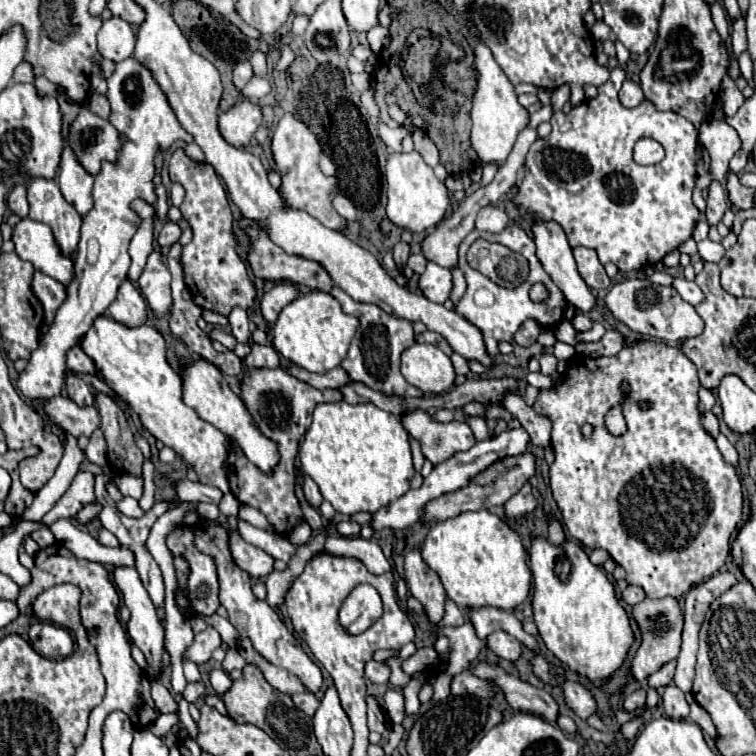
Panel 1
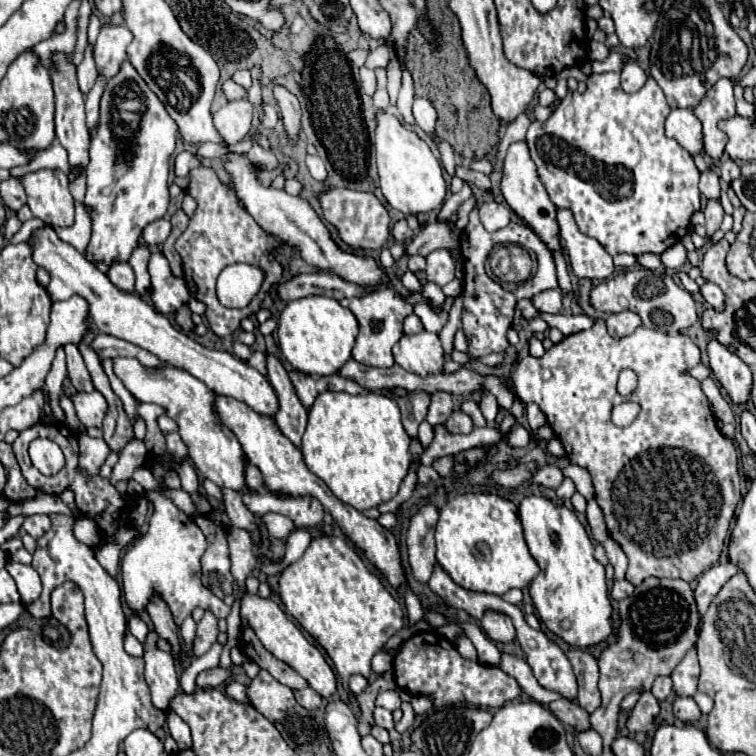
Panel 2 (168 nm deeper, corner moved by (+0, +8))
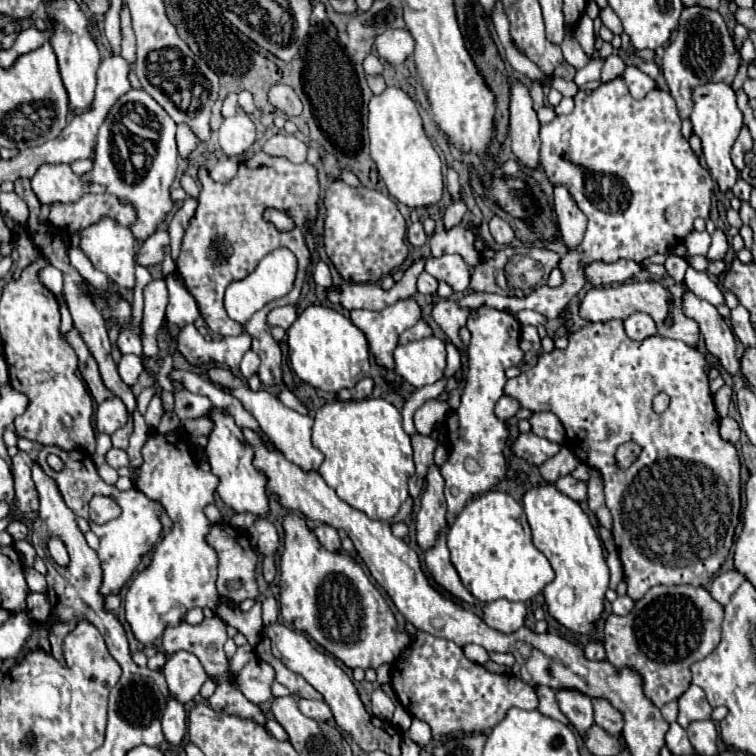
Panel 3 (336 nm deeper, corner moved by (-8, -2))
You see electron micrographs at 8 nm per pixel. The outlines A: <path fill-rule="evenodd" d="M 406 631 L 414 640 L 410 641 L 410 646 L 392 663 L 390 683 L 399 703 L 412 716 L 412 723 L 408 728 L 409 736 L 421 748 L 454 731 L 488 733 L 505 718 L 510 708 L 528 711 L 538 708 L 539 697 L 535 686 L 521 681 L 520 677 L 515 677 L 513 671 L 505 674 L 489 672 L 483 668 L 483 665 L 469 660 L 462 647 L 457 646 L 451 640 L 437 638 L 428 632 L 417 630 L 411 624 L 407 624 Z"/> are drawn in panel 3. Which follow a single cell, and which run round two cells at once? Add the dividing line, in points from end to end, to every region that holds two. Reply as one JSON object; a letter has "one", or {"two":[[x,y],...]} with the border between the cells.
{"A":{"two":[[412,717],[422,719],[428,725],[433,739]]}}

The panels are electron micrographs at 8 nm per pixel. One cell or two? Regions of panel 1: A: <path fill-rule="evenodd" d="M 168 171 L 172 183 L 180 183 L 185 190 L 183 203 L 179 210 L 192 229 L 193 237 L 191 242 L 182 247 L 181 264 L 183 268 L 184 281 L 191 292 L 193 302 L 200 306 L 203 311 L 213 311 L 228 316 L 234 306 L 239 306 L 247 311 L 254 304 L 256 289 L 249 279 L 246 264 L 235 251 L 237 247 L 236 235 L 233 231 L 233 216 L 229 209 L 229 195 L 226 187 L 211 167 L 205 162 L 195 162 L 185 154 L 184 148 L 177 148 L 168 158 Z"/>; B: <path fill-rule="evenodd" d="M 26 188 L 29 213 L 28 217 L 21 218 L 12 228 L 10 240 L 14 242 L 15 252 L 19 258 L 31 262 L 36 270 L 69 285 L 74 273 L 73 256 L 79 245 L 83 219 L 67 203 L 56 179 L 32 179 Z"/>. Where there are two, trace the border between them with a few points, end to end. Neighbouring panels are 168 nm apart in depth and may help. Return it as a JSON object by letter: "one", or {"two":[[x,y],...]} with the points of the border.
{"A":"one","B":{"two":[[28,217],[45,223],[51,230],[59,252],[72,257]]}}

